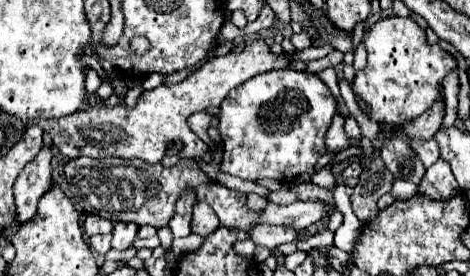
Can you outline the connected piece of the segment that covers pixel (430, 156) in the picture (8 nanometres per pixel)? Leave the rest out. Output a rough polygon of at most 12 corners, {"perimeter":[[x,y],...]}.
{"perimeter":[[410,139],[427,168],[440,158],[437,141]]}

